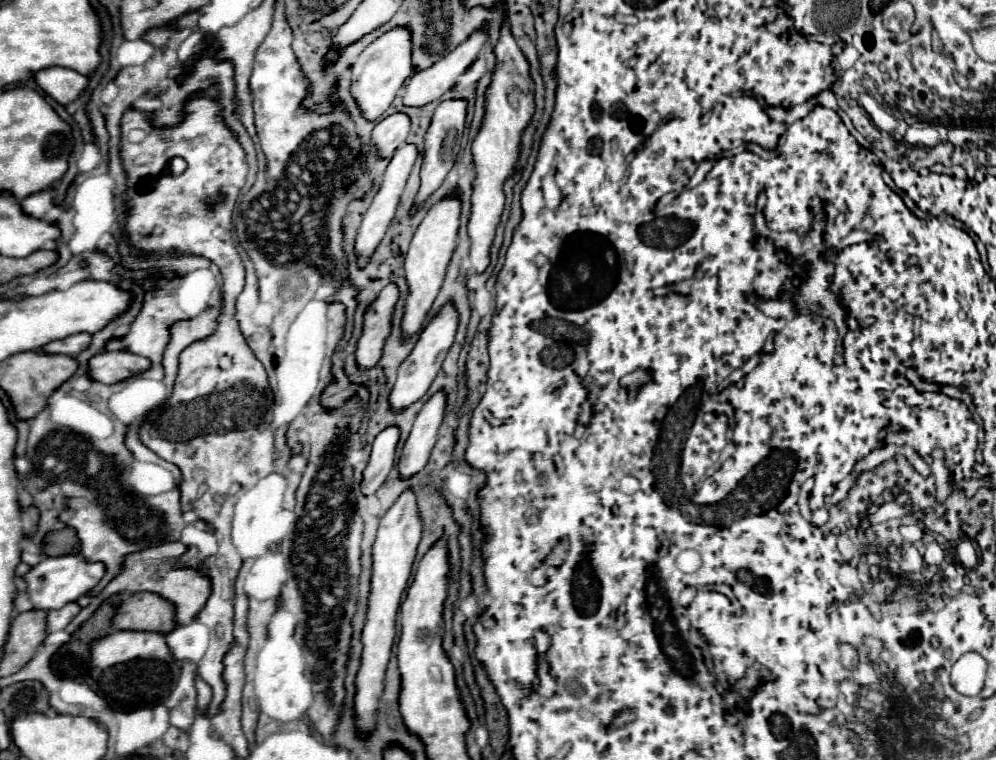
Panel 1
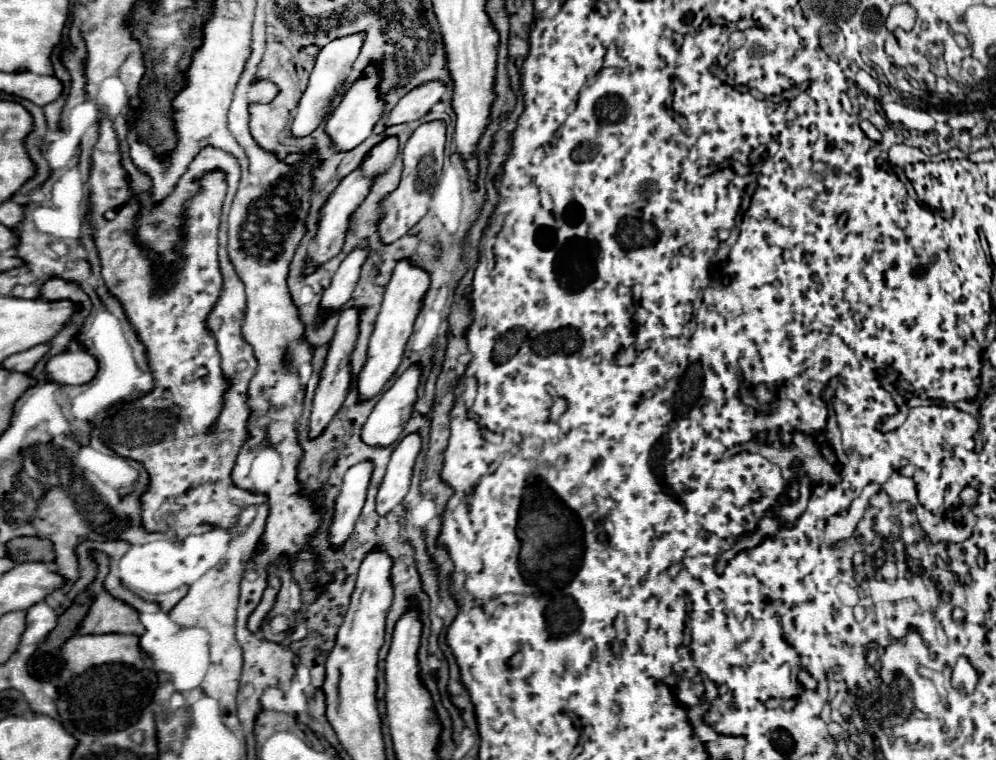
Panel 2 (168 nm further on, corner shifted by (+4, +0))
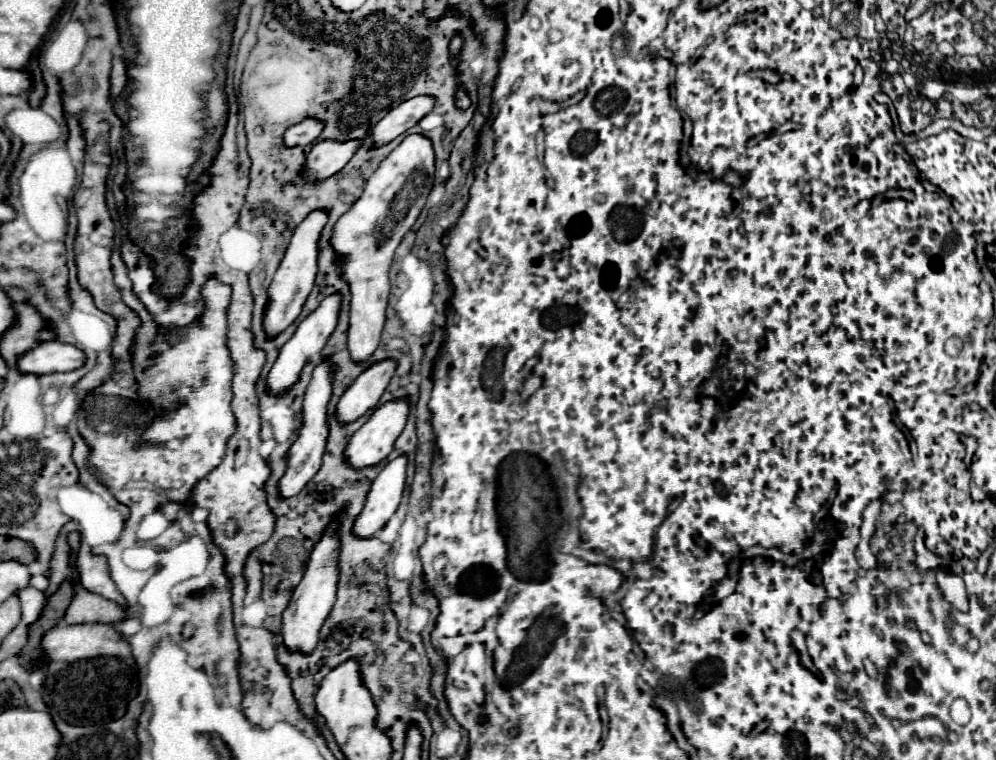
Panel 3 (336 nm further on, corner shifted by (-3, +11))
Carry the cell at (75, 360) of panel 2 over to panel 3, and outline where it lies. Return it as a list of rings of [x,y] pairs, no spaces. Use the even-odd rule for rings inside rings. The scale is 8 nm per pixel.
[[[42,341],[34,349],[18,357],[18,371],[30,375],[64,373],[78,369],[84,363],[84,353],[78,347],[60,341]]]

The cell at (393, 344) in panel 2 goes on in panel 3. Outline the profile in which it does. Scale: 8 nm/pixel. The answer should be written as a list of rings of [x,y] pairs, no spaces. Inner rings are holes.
[[[392,359],[368,367],[340,397],[336,405],[338,423],[348,425],[360,419],[364,413],[372,411],[378,405],[384,389],[388,387],[394,371],[396,371],[396,361]]]

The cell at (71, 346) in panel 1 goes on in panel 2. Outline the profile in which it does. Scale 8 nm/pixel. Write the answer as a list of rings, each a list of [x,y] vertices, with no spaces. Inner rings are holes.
[[[37,344],[37,346],[29,348],[29,350],[25,350],[25,352],[9,356],[1,366],[7,368],[7,370],[15,370],[15,372],[29,372],[47,354],[49,348],[51,348],[49,344]]]

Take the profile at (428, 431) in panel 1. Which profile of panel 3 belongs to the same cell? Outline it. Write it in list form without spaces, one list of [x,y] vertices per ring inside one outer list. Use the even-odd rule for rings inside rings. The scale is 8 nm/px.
[[[398,457],[390,461],[372,481],[372,487],[364,501],[364,509],[354,519],[352,533],[360,539],[374,537],[396,513],[404,485],[406,485],[406,457]]]

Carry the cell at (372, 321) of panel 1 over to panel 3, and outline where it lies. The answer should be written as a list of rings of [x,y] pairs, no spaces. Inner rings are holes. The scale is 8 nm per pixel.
[[[328,361],[318,363],[314,369],[312,381],[308,385],[306,397],[304,397],[304,407],[302,407],[302,427],[298,429],[298,437],[288,449],[286,455],[286,471],[278,481],[278,495],[280,499],[290,499],[298,495],[304,485],[318,473],[320,461],[324,455],[324,437],[328,437],[328,425],[326,425],[326,405],[332,395],[332,365]]]

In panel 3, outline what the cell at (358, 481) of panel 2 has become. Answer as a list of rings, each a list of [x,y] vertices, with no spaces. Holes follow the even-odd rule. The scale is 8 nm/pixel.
[[[336,523],[328,525],[328,531],[324,533],[324,537],[316,543],[310,561],[308,561],[308,569],[300,581],[300,585],[294,589],[294,595],[286,607],[286,611],[282,613],[282,639],[284,639],[284,647],[292,653],[302,653],[302,655],[310,655],[320,639],[320,627],[326,621],[326,617],[332,611],[334,599],[336,599],[336,581],[338,581],[338,573],[336,573]]]

